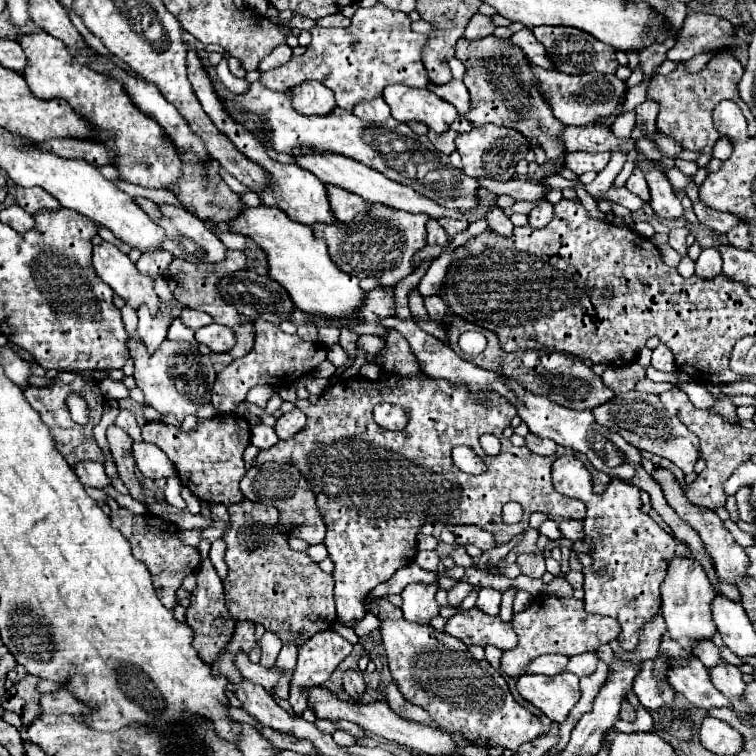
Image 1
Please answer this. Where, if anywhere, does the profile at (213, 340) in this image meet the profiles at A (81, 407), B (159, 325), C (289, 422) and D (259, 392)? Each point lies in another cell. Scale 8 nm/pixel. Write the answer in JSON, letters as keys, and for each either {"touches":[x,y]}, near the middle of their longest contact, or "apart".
{"A":"apart","B":"apart","C":"apart","D":"apart"}

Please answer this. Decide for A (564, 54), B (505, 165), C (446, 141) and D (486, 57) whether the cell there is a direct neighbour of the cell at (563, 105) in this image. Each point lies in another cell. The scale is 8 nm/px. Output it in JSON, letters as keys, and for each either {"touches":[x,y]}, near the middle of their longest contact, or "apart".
{"A":{"touches":[583,73]},"B":"apart","C":"apart","D":{"touches":[543,97]}}

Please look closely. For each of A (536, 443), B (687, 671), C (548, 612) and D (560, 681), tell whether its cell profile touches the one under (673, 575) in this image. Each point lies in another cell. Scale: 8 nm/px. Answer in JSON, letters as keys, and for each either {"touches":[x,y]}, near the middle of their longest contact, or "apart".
{"A":"apart","B":{"touches":[679,644]},"C":"apart","D":"apart"}

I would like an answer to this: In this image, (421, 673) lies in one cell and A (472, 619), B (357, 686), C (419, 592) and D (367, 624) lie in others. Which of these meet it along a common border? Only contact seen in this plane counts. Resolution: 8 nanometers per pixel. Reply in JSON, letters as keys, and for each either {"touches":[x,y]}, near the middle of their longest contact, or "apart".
{"A":{"touches":[456,638]},"B":"apart","C":{"touches":[412,622]},"D":{"touches":[376,616]}}

